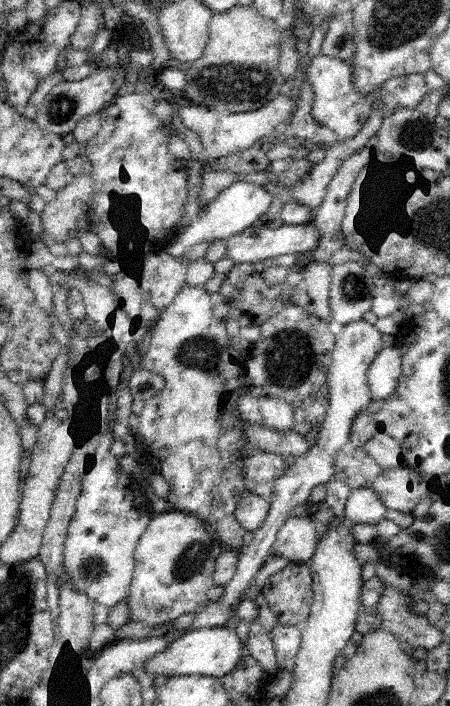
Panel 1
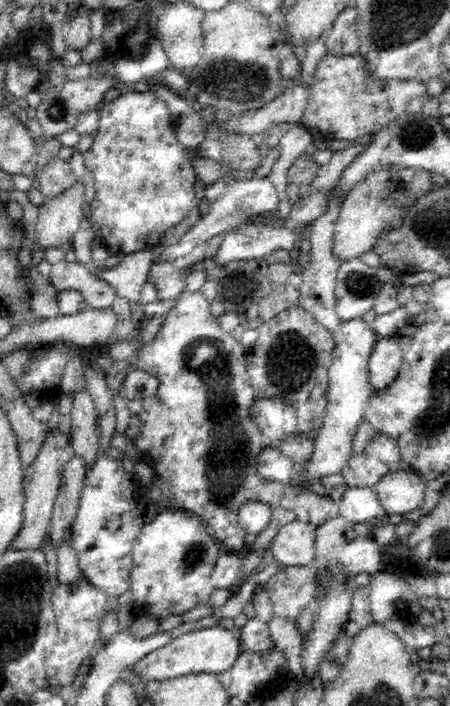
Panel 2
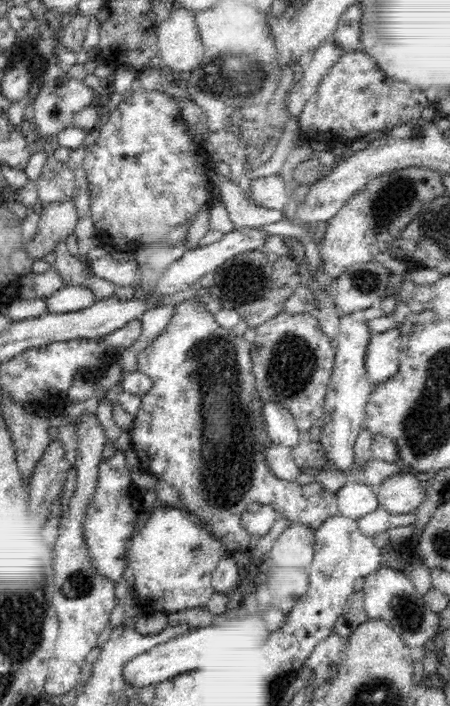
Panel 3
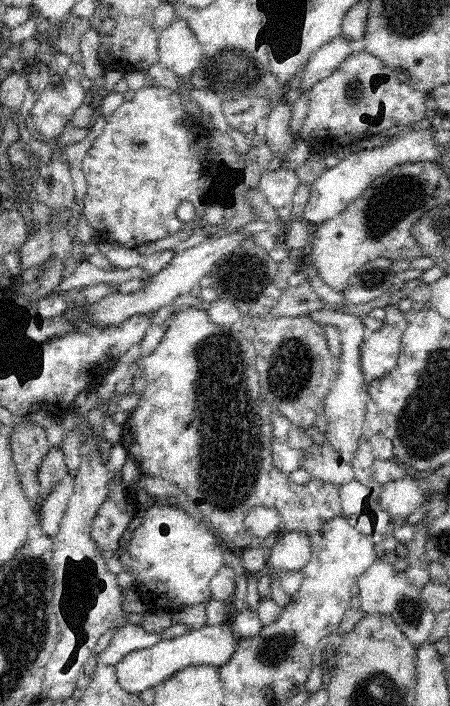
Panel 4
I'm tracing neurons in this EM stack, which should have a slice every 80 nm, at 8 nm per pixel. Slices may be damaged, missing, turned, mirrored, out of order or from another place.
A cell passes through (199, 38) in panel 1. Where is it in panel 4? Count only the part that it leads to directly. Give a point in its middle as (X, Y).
(178, 49)

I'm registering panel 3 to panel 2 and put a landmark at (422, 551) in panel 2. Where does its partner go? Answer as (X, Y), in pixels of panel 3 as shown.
(422, 551)

